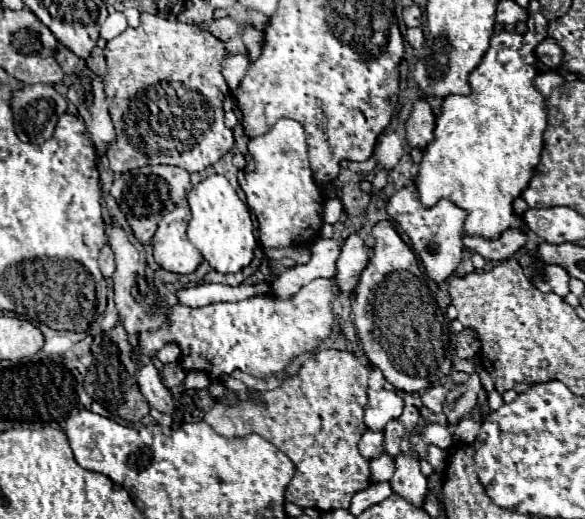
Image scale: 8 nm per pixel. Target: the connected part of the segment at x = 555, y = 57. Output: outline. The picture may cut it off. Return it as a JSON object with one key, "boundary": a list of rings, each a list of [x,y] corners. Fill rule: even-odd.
{"boundary":[[[546,38],[536,46],[536,56],[542,60],[544,66],[552,70],[556,70],[562,64],[562,48],[552,38]]]}

